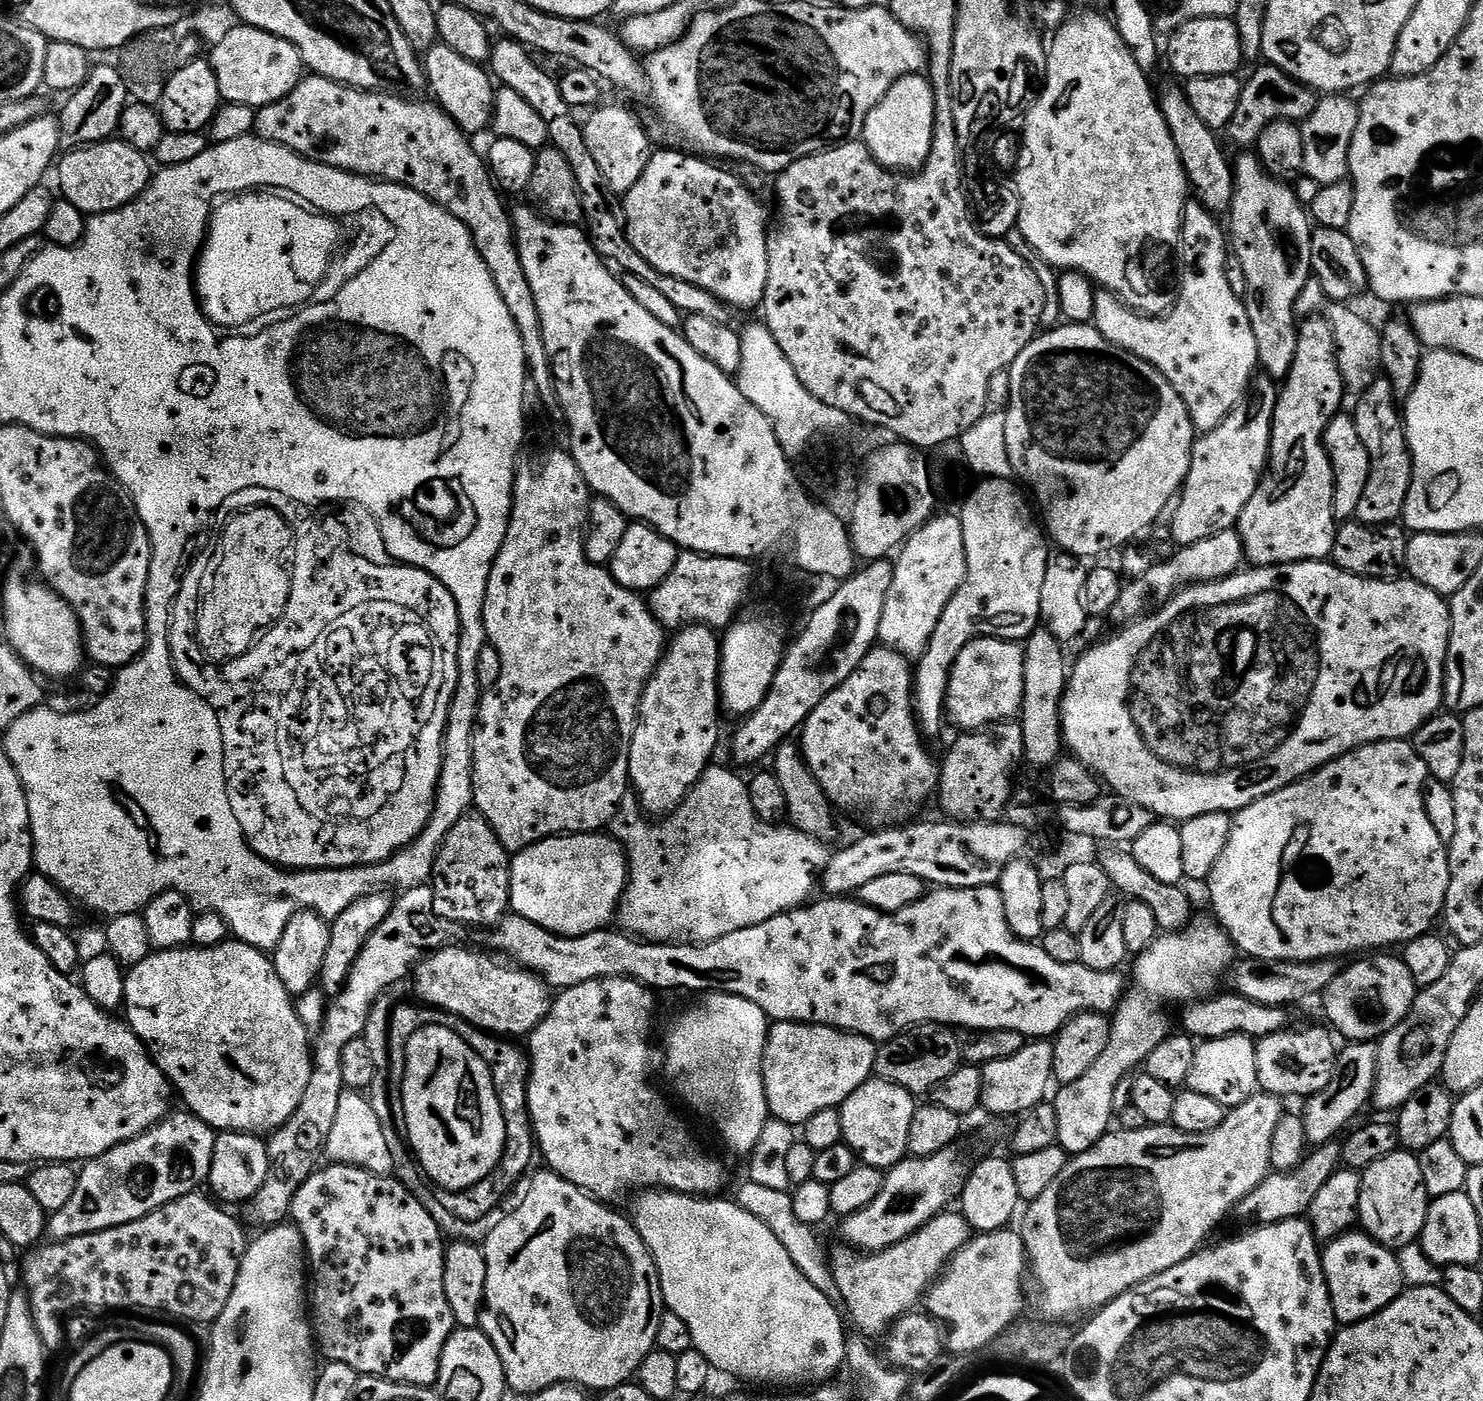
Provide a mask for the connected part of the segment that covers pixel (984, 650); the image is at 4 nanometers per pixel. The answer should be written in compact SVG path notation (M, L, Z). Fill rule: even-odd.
M984 636L970 642L958 654L950 670L944 699L947 719L965 733L987 729L1019 717L1024 697L1024 649L1011 640Z

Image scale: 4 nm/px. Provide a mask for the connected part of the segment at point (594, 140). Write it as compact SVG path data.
M606 104L589 111L588 121L583 121L582 127L586 146L590 149L594 162L598 162L602 174L606 174L606 182L610 182L615 192L623 194L632 189L638 178L642 178L642 170L646 170L650 162L654 145L643 122L630 109L623 108L620 104Z

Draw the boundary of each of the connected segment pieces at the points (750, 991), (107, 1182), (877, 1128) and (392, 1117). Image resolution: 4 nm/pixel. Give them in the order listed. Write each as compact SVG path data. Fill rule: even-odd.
M989 886L987 888L936 888L929 891L918 902L914 902L910 906L906 906L906 910L898 910L897 912L879 912L870 906L860 903L855 898L823 898L824 900L817 899L815 902L809 903L803 908L796 908L793 912L783 912L780 916L770 918L766 922L762 922L758 926L750 926L742 930L734 930L734 934L726 934L726 938L718 938L714 942L706 942L705 944L653 944L650 940L639 939L623 930L601 930L599 932L591 932L590 934L582 934L581 936L559 936L550 930L546 930L542 926L538 926L534 922L530 922L526 918L515 914L505 915L504 919L499 924L495 925L494 931L491 933L492 944L491 947L495 949L501 957L507 958L509 961L515 962L519 967L528 969L529 972L536 973L549 989L563 990L565 988L573 988L574 986L582 986L582 982L590 982L591 980L605 980L606 978L618 978L619 976L629 976L632 980L637 980L639 984L645 984L648 988L653 990L661 990L660 988L685 988L688 992L700 992L696 994L707 994L710 992L728 992L731 996L741 996L750 1002L754 1002L754 1006L758 1006L768 1015L769 1021L772 1022L795 1022L797 1024L825 1024L828 1028L839 1028L841 1032L853 1032L859 1036L865 1036L877 1042L886 1040L893 1040L901 1032L908 1031L909 1028L915 1028L917 1024L943 1024L951 1026L956 1030L1018 1030L1018 1034L1022 1034L1026 1038L1052 1038L1060 1031L1060 1027L1078 1012L1102 1012L1111 1014L1116 1011L1120 1005L1120 999L1124 997L1126 991L1126 980L1120 977L1119 971L1115 972L1099 972L1098 970L1090 970L1085 964L1063 964L1062 962L1054 962L1054 958L1050 954L1046 954L1046 950L1040 947L1039 943L1029 942L1027 940L1020 940L1010 930L1010 926L1006 922L1006 910L1002 910L1002 894L999 887Z
M176 1110L138 1138L87 1161L79 1169L78 1186L74 1186L70 1202L49 1215L47 1239L55 1242L110 1230L134 1222L178 1198L193 1195L210 1174L217 1135L217 1129L191 1112Z
M870 1078L840 1105L843 1143L854 1150L857 1161L871 1168L887 1170L908 1156L910 1118L918 1106L917 1097L902 1086Z
M412 1004L398 1005L393 1010L392 1017L388 1020L388 1064L384 1061L384 1058L376 1061L376 1073L370 1089L372 1109L374 1114L378 1114L378 1122L382 1122L382 1134L388 1136L386 1146L390 1146L390 1154L394 1158L392 1171L395 1179L406 1185L407 1188L412 1189L425 1202L431 1202L436 1195L440 1195L438 1198L439 1204L456 1219L462 1222L478 1222L511 1194L513 1184L518 1183L520 1179L522 1179L521 1181L525 1179L524 1172L532 1164L532 1152L534 1156L538 1148L532 1131L532 1119L528 1113L528 1069L530 1062L521 1049L519 1051L516 1047L510 1045L513 1043L505 1039L492 1034L479 1034L479 1031L471 1024L452 1016L448 1012L443 1012L441 1008ZM428 1024L446 1026L450 1030L454 1030L464 1040L472 1042L475 1052L483 1057L491 1067L492 1081L503 1106L504 1121L507 1128L506 1146L496 1171L496 1178L499 1178L502 1182L494 1184L494 1180L489 1178L467 1188L465 1191L451 1192L442 1188L438 1192L436 1185L424 1175L424 1171L417 1164L416 1157L407 1139L402 1135L402 1120L398 1115L398 1104L394 1099L394 1090L399 1090L404 1084L404 1048L408 1044L408 1039L418 1029L424 1028Z

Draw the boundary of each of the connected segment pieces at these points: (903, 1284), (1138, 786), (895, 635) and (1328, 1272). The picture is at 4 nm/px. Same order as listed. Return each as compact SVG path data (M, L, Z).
M945 1210L922 1226L913 1236L881 1252L861 1254L847 1246L831 1253L834 1282L842 1292L843 1311L857 1333L865 1338L883 1337L898 1318L917 1307L936 1277L947 1268L952 1256L968 1245L970 1229L956 1210Z
M1299 560L1297 564L1271 564L1269 568L1259 566L1249 567L1228 576L1225 580L1211 580L1205 584L1190 584L1187 588L1181 588L1176 595L1168 600L1164 605L1153 612L1150 616L1143 619L1132 621L1119 629L1117 636L1109 638L1105 644L1096 644L1089 652L1084 652L1080 656L1080 661L1073 663L1070 668L1068 678L1068 688L1064 691L1064 701L1060 707L1060 721L1064 727L1064 743L1067 751L1076 759L1086 765L1094 773L1097 773L1105 785L1108 784L1113 793L1122 798L1130 798L1130 802L1138 802L1138 806L1146 806L1153 817L1159 818L1164 822L1183 822L1190 818L1198 818L1202 814L1214 814L1215 812L1226 812L1235 814L1241 808L1250 806L1258 802L1258 798L1266 798L1286 786L1303 780L1306 776L1311 776L1317 768L1324 767L1332 760L1345 756L1347 752L1352 752L1360 748L1363 744L1373 744L1383 740L1408 740L1419 728L1427 722L1431 716L1437 715L1441 711L1444 703L1444 663L1448 653L1448 639L1452 629L1452 613L1450 604L1445 597L1422 586L1417 580L1411 578L1397 578L1394 580L1363 580L1360 576L1355 576L1349 572L1344 572L1331 562L1322 560Z
M933 515L931 520L926 521L917 532L912 533L904 541L895 557L894 582L890 582L890 590L886 594L886 606L882 606L879 643L885 648L893 648L896 652L901 652L903 656L919 658L934 634L934 626L938 626L938 618L942 618L950 598L954 598L958 586L962 586L965 578L966 542L959 515Z
M1353 1230L1329 1241L1323 1249L1322 1259L1334 1314L1341 1325L1356 1324L1378 1314L1405 1291L1396 1252L1381 1246L1363 1231Z

